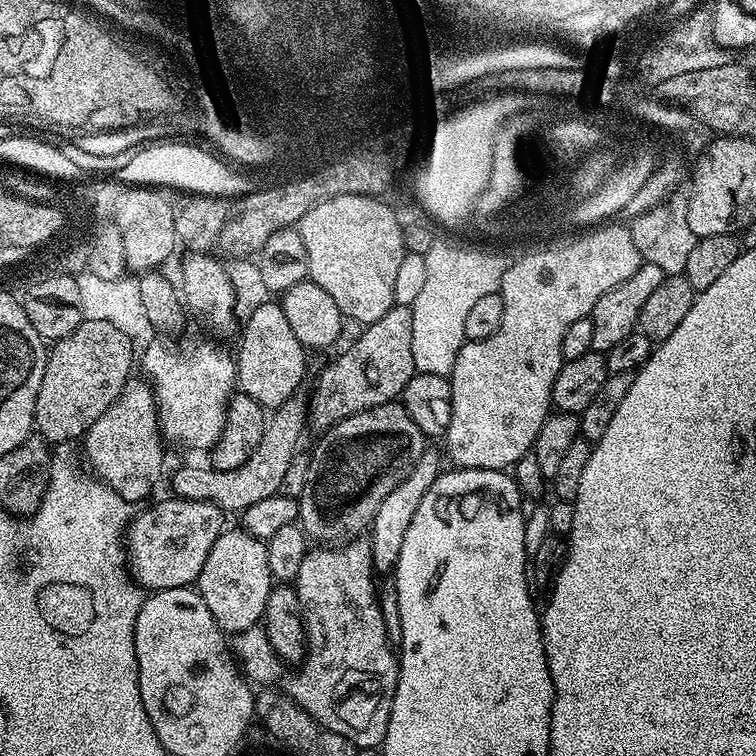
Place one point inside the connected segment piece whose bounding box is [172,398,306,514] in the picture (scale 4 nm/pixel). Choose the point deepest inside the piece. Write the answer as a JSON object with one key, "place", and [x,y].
{"place":[261,475]}

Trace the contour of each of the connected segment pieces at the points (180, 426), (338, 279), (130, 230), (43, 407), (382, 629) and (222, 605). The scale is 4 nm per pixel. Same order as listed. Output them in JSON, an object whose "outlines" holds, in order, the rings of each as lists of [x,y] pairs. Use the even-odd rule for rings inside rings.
{"outlines":[[[[155,338],[143,349],[144,372],[152,392],[156,395],[156,414],[158,428],[163,439],[172,444],[181,444],[184,448],[211,449],[216,439],[222,434],[224,415],[228,401],[234,395],[236,382],[236,362],[231,351],[219,348],[212,340],[184,340],[181,344],[171,344],[168,338]]],[[[350,193],[322,201],[298,221],[308,255],[308,276],[315,284],[322,286],[330,298],[334,298],[341,316],[349,321],[357,320],[360,326],[372,324],[394,307],[394,282],[397,281],[398,266],[406,253],[401,221],[396,221],[395,214],[384,202],[375,196]]],[[[128,186],[116,196],[114,227],[122,234],[122,246],[126,250],[126,265],[133,273],[143,274],[159,269],[176,248],[178,235],[175,232],[174,204],[155,187]]],[[[84,319],[80,324],[49,349],[46,370],[42,374],[42,386],[38,386],[36,405],[34,406],[34,428],[51,445],[57,446],[83,437],[95,421],[98,420],[120,396],[128,383],[132,368],[133,340],[120,328],[104,320]]],[[[357,538],[343,546],[316,546],[308,550],[302,558],[294,587],[298,594],[298,602],[300,603],[300,612],[304,615],[304,630],[306,633],[306,655],[303,664],[299,665],[297,676],[292,676],[288,680],[287,695],[291,696],[292,701],[300,705],[302,710],[306,710],[311,714],[312,719],[320,725],[325,732],[337,732],[342,734],[342,738],[350,738],[350,742],[356,744],[357,749],[364,748],[379,749],[384,743],[384,735],[388,729],[390,722],[390,714],[392,713],[392,699],[396,693],[396,679],[400,676],[398,667],[398,656],[388,645],[388,628],[384,625],[384,616],[380,613],[380,604],[376,601],[376,580],[374,569],[372,567],[372,550],[371,547],[363,539]]],[[[242,528],[225,529],[215,540],[196,583],[197,592],[214,615],[221,631],[235,634],[255,627],[264,615],[274,579],[269,570],[267,545]]]]}

